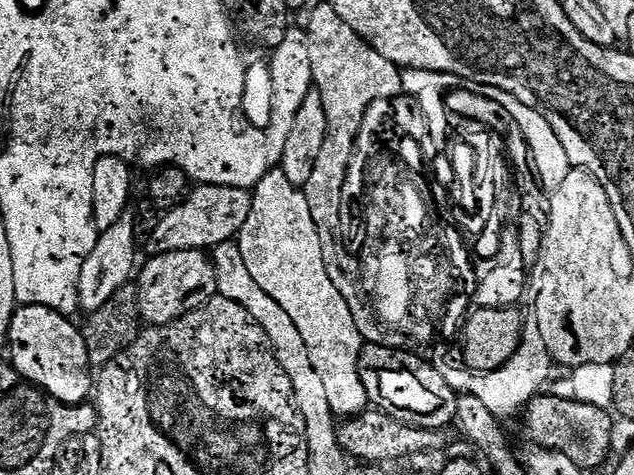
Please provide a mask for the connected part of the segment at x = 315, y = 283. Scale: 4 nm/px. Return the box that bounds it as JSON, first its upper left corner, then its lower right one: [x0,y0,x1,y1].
[237,170,369,417]

